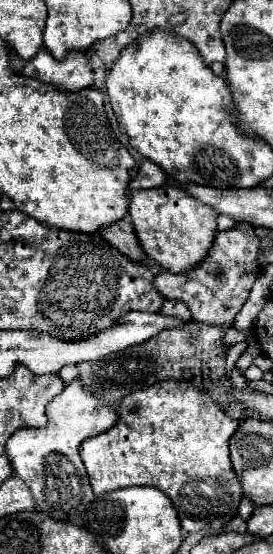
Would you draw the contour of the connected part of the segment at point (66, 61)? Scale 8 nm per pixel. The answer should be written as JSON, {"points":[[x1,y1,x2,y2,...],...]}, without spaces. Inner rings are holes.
{"points":[[41,50,33,60,27,62,21,74,51,84,57,90,75,92,81,88,89,88,95,82,93,68,87,60,87,54,79,50,67,52,63,60,55,60,47,50]]}

